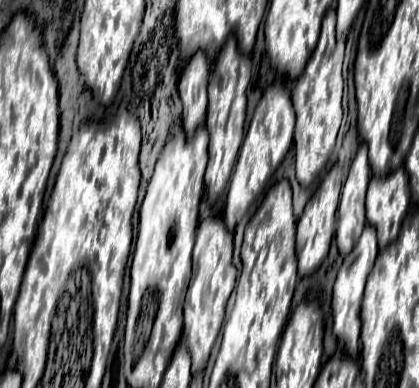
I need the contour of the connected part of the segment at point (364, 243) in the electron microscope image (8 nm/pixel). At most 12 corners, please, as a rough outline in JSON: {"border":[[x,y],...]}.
{"border":[[365,225],[333,285],[333,333],[359,355],[361,297],[377,255]]}

